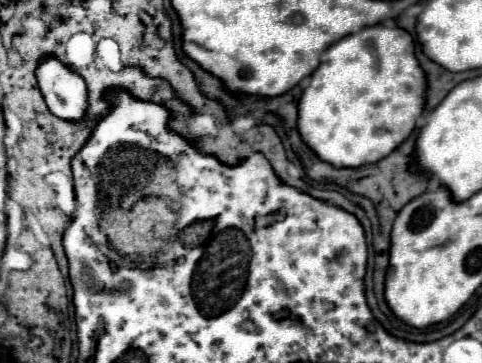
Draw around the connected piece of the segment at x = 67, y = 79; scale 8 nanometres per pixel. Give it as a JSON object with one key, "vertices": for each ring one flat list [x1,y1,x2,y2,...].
{"vertices":[[47,55,39,61,35,75,41,95,55,117,79,121,85,115,87,87,81,75,71,71,53,55]]}

